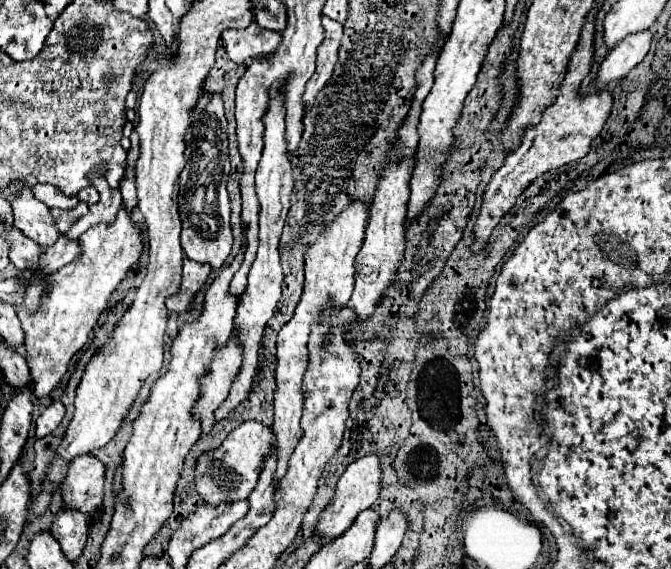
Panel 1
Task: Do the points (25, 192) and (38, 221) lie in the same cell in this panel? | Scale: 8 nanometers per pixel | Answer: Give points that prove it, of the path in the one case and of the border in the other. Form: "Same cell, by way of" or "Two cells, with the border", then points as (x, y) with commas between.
Same cell, by way of (30, 207)

